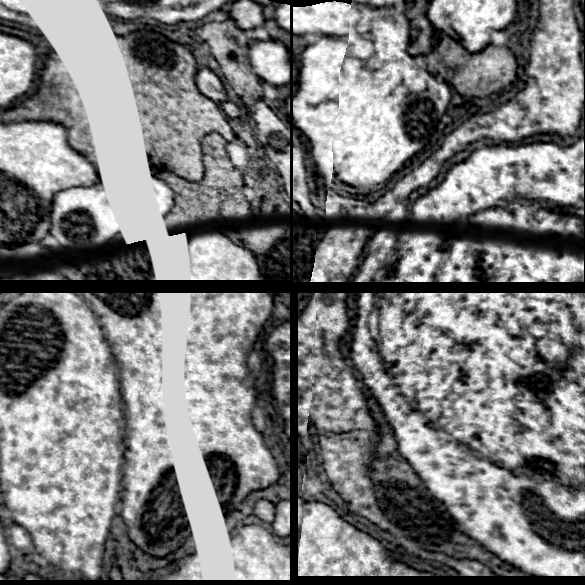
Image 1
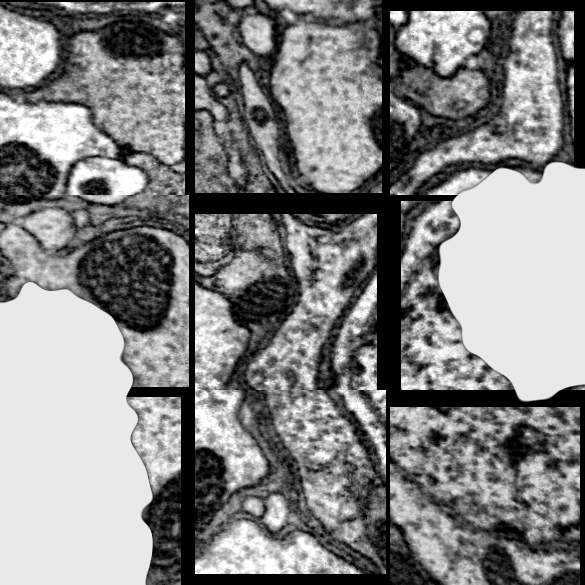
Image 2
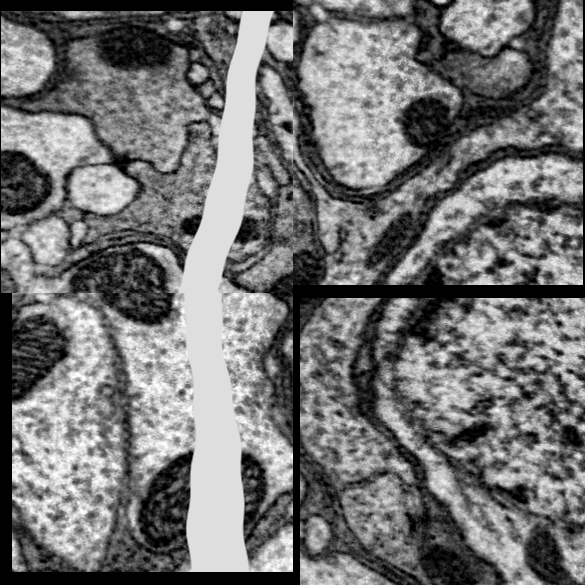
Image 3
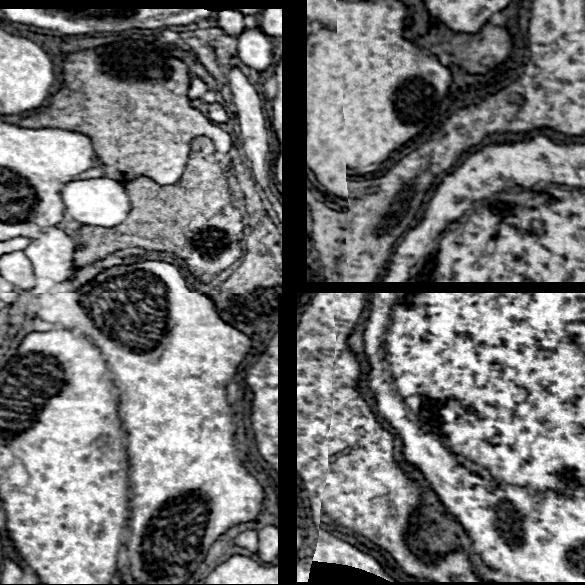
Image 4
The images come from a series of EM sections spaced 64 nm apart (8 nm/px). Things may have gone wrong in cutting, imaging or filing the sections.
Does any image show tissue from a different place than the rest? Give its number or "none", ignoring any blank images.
none

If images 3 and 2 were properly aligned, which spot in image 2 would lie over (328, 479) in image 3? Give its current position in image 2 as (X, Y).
(294, 460)

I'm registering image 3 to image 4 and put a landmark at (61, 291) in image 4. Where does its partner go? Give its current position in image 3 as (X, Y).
(57, 276)

